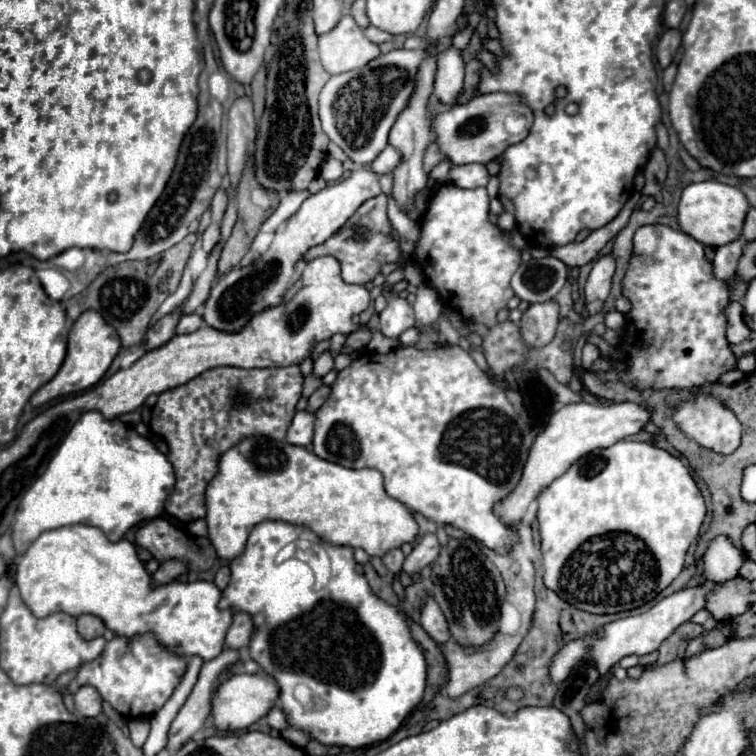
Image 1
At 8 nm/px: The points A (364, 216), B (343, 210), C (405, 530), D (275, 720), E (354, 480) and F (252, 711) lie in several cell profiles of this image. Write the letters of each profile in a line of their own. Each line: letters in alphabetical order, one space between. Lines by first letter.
A
B
C E
D
F

